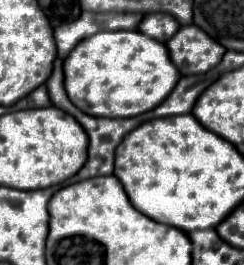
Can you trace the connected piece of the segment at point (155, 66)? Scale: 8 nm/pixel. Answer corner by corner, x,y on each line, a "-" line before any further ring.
102,31
80,41
64,61
64,87
70,101
94,117
136,117
152,111
180,81
168,49
138,31

